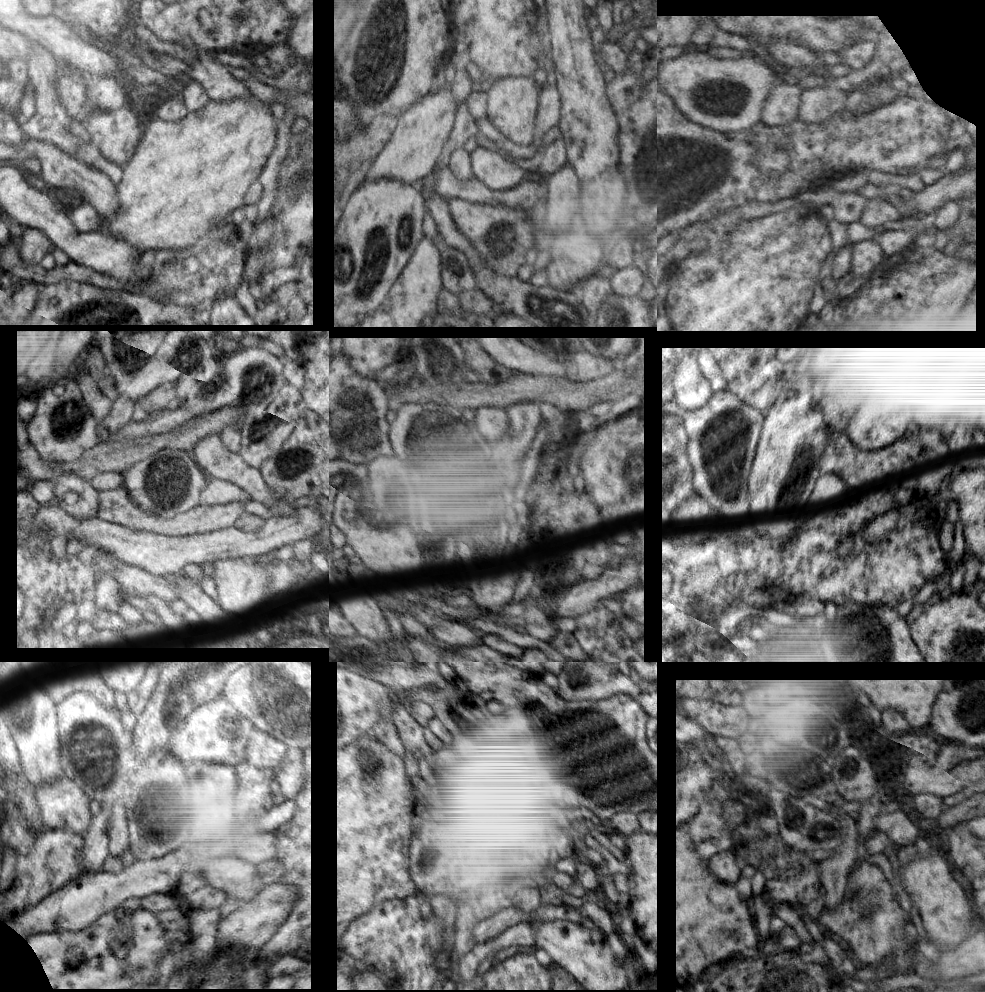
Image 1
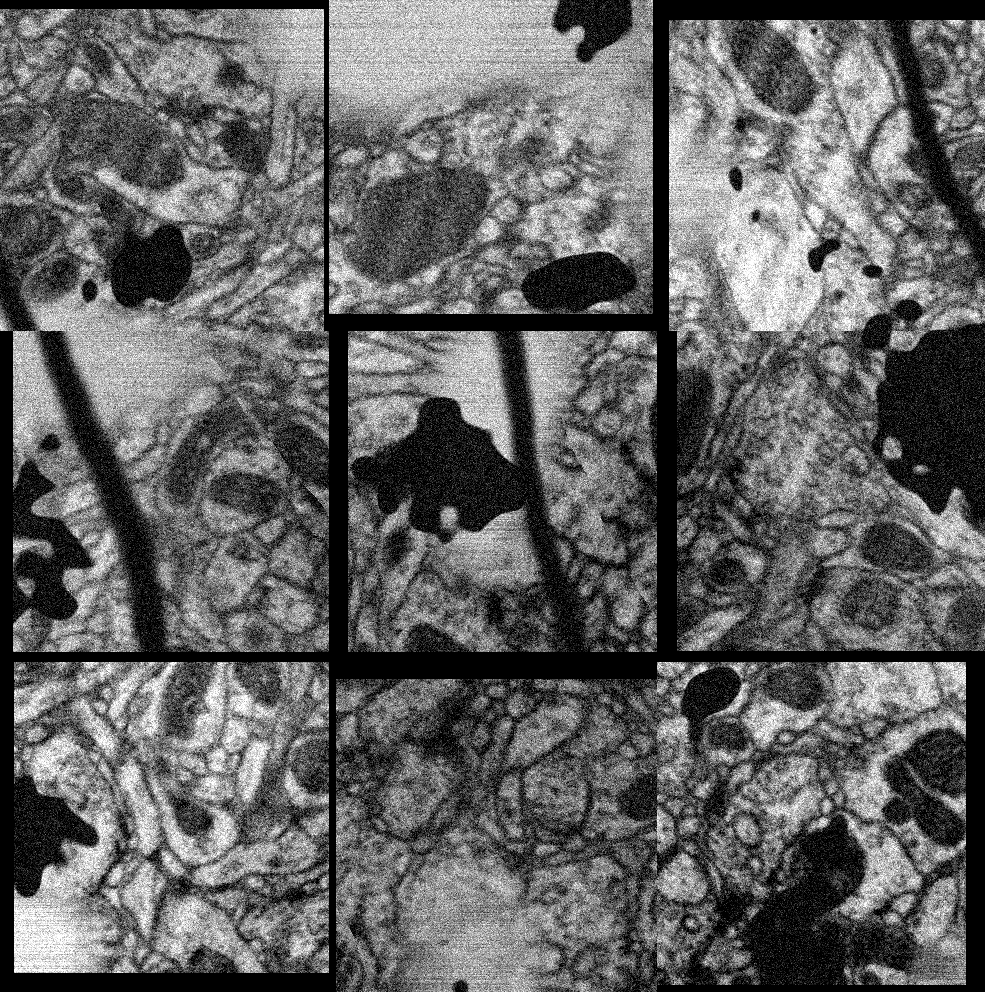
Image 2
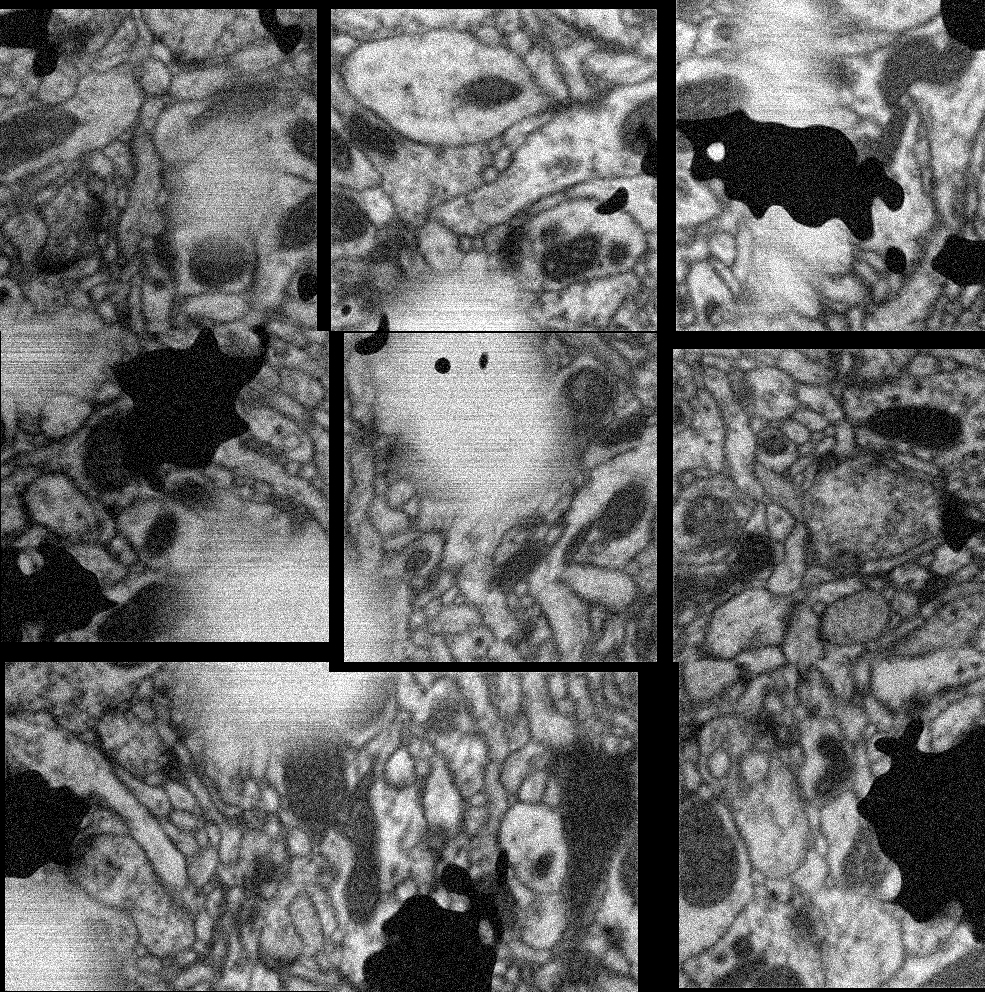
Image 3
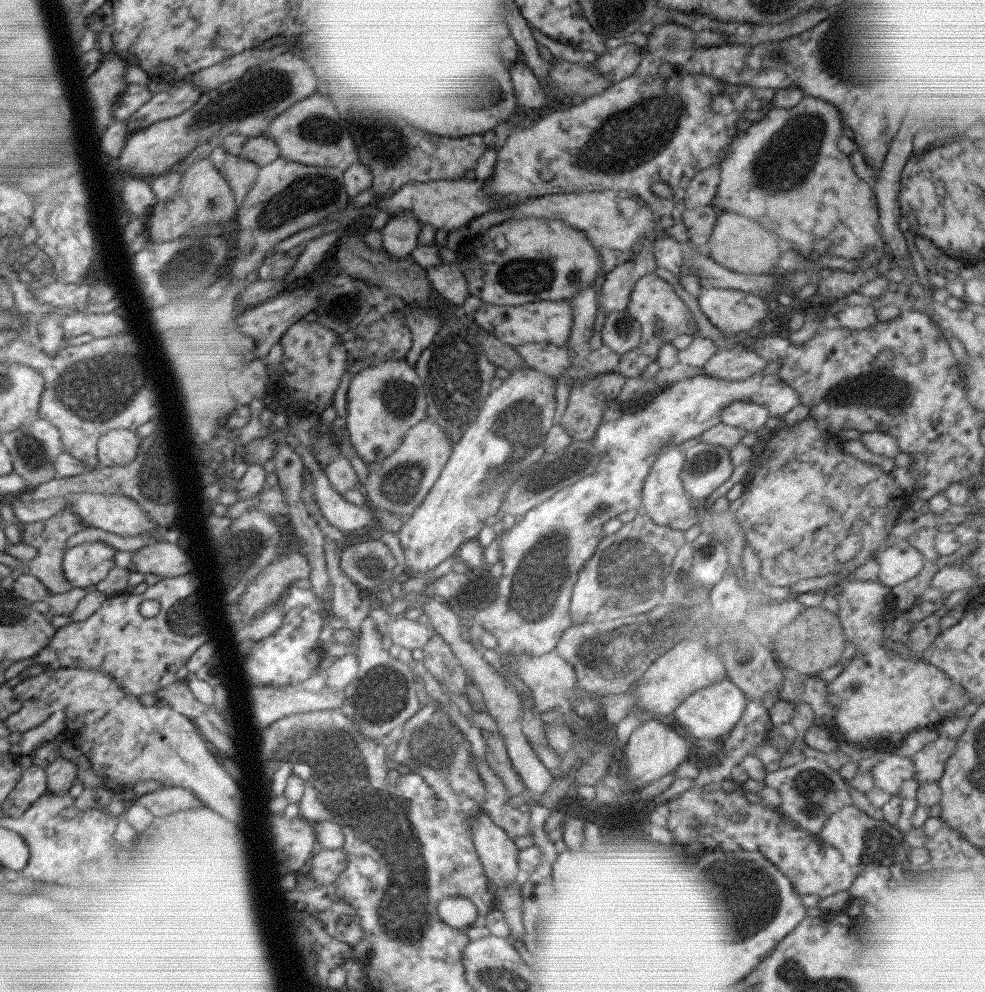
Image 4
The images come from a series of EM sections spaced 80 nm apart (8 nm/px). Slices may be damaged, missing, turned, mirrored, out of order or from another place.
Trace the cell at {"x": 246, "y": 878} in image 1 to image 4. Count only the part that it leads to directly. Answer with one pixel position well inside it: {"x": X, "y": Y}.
{"x": 48, "y": 536}

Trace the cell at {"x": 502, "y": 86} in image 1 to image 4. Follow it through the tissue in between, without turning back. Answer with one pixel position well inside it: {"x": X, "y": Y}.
{"x": 740, "y": 245}

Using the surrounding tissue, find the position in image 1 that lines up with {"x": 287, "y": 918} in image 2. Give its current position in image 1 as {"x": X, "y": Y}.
{"x": 27, "y": 539}

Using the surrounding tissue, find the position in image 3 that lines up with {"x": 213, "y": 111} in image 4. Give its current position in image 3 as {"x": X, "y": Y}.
{"x": 224, "y": 104}

